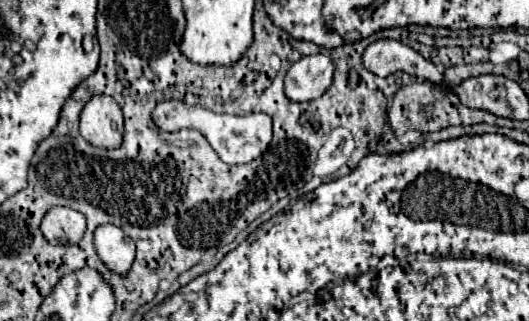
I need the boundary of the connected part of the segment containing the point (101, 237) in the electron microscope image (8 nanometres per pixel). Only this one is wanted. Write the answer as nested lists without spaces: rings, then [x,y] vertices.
[[[103,224],[95,228],[95,250],[109,270],[127,272],[135,258],[135,244],[123,228],[115,224]]]

